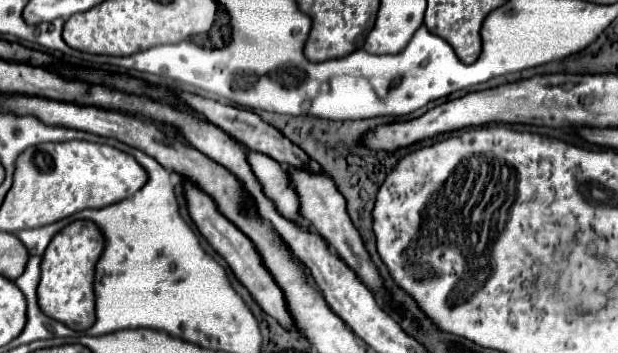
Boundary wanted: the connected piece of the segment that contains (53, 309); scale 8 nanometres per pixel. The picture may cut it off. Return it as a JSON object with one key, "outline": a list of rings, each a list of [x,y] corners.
{"outline":[[[73,221],[63,227],[49,243],[41,261],[41,281],[37,299],[43,313],[73,331],[85,331],[95,321],[93,269],[103,251],[103,235],[93,221]]]}

